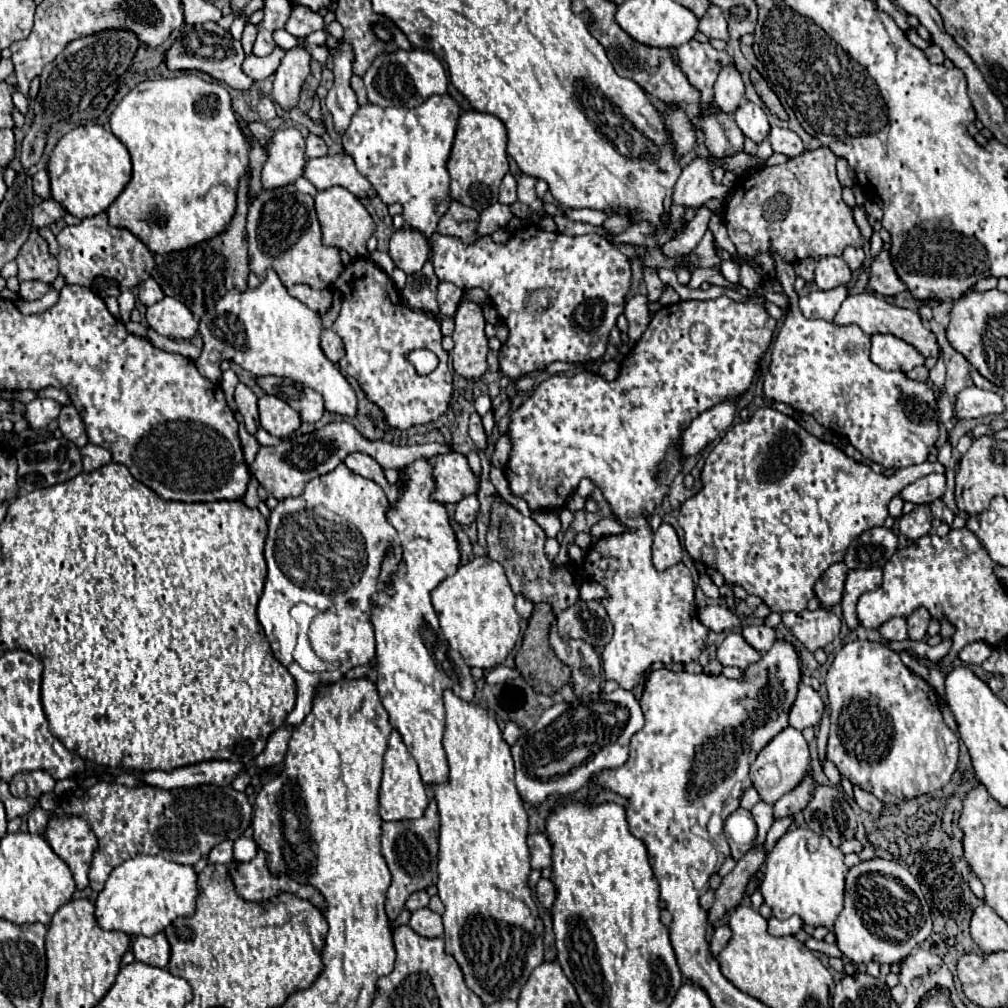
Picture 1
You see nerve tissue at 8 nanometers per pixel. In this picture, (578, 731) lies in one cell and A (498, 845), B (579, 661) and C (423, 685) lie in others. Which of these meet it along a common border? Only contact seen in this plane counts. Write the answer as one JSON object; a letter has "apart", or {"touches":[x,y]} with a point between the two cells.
{"A":{"touches":[514,777]},"B":{"touches":[589,694]},"C":"apart"}

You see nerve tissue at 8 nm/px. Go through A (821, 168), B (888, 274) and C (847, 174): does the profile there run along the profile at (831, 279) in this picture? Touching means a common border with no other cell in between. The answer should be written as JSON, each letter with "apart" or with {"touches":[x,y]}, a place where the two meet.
{"A":{"touches":[829,255]},"B":"apart","C":"apart"}

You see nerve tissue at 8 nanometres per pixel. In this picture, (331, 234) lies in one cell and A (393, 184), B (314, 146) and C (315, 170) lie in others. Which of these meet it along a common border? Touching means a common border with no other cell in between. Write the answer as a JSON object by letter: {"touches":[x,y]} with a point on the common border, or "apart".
{"A":"apart","B":"apart","C":{"touches":[343,188]}}

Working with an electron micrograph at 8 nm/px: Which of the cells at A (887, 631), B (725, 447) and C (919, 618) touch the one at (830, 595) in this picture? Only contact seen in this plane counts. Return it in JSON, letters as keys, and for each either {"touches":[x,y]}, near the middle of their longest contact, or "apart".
{"A":"apart","B":{"touches":[824,572]},"C":"apart"}

